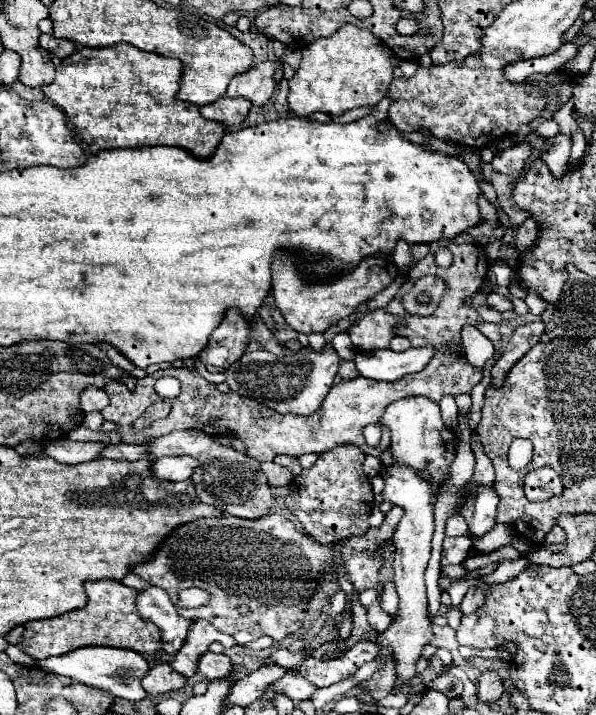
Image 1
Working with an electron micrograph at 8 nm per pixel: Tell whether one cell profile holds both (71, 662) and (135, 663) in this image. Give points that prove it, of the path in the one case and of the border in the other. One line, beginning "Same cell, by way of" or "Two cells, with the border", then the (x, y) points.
Same cell, by way of (125, 659)

